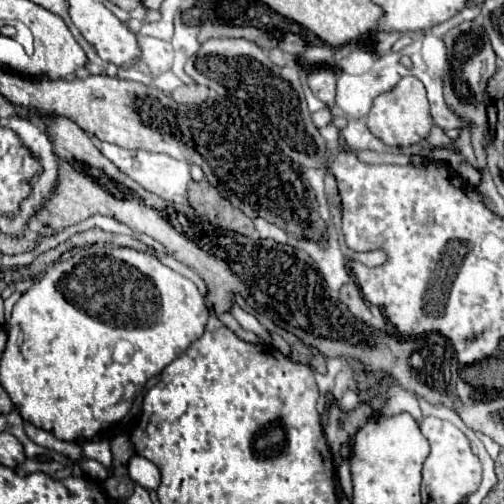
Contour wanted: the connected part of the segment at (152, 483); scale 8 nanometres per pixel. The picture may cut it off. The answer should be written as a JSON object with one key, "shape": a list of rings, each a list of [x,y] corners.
{"shape":[[[135,455],[129,461],[129,477],[145,489],[157,489],[159,487],[159,469],[141,455]]]}

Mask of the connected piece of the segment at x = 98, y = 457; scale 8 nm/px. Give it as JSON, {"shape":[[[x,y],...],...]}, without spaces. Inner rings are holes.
{"shape":[[[87,441],[82,445],[85,451],[85,457],[91,457],[95,461],[99,461],[103,467],[111,467],[111,449],[109,449],[109,441]]]}

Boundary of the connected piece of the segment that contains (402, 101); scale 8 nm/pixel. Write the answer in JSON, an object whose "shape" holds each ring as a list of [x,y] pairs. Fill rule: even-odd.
{"shape":[[[413,75],[403,77],[391,91],[385,91],[379,97],[375,97],[373,107],[367,115],[367,129],[379,141],[383,141],[387,147],[393,147],[393,149],[421,143],[423,139],[429,137],[431,127],[433,127],[433,123],[431,123],[427,91],[425,91],[423,83]]]}

